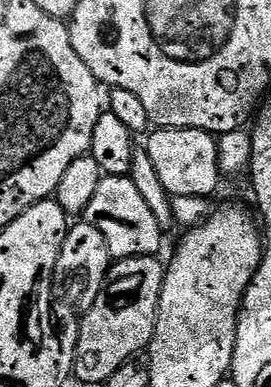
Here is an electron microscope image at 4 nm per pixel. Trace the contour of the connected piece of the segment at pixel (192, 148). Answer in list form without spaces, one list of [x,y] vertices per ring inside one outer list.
[[[155,128],[146,139],[144,148],[148,159],[152,159],[156,171],[160,175],[160,183],[164,183],[164,187],[171,197],[196,195],[207,199],[213,198],[212,195],[220,184],[218,143],[215,134],[205,133],[199,129]]]

